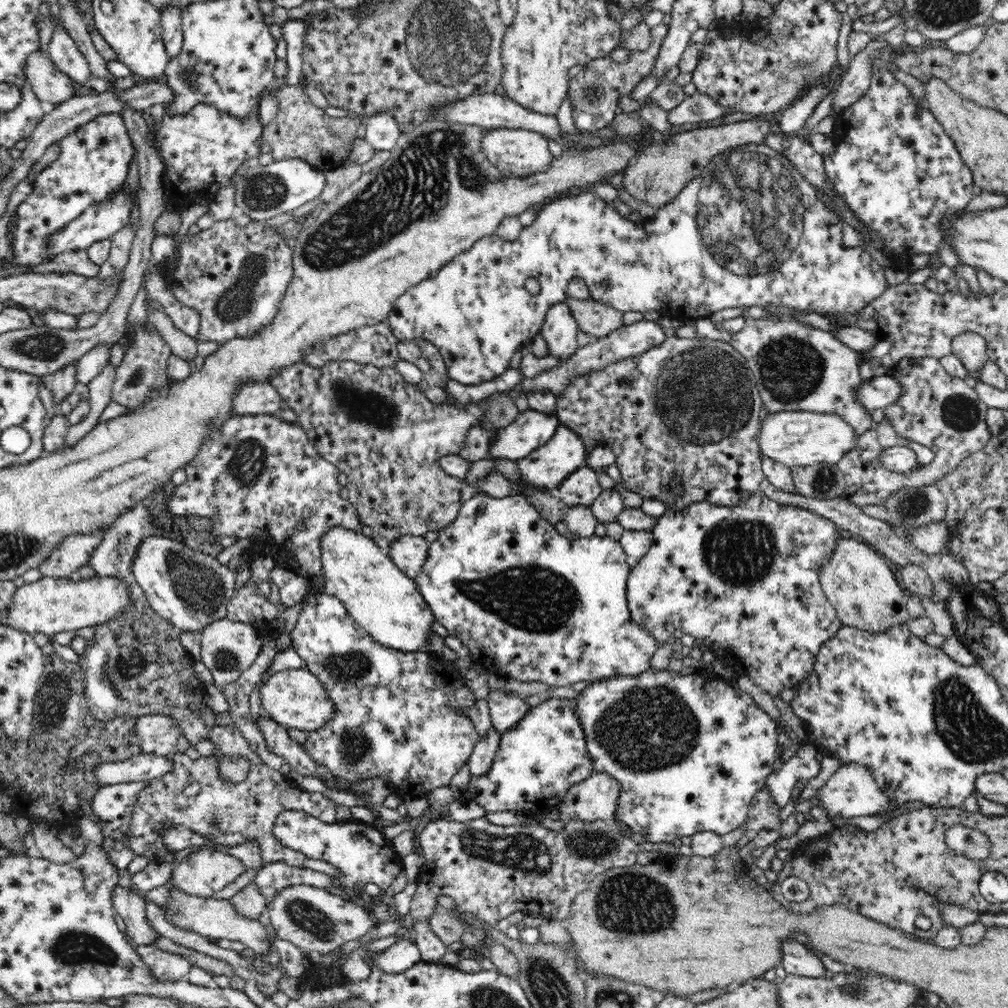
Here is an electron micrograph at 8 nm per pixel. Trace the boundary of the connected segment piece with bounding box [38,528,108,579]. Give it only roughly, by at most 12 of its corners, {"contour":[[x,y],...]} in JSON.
{"contour":[[108,528],[67,537],[38,566],[42,576],[76,577]]}

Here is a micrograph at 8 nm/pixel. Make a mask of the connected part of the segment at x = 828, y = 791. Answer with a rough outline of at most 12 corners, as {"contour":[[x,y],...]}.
{"contour":[[840,766],[813,799],[828,818],[890,806],[870,769]]}

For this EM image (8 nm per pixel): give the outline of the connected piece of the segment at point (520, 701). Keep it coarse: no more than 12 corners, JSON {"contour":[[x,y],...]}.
{"contour":[[490,689],[492,726],[510,730],[531,708],[524,696]]}

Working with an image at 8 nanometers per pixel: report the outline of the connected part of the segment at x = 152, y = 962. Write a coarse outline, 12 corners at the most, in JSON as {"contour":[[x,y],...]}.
{"contour":[[135,945],[158,982],[187,978],[192,967],[181,955],[155,945]]}

